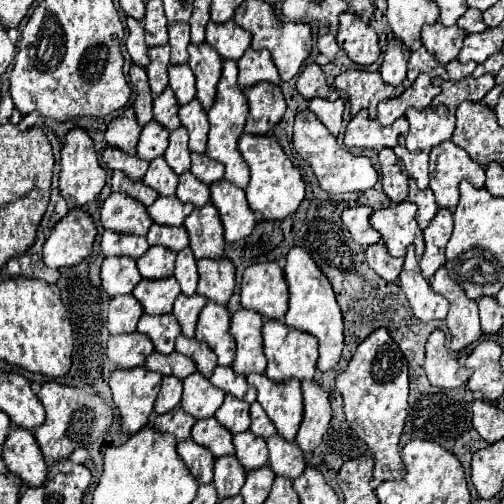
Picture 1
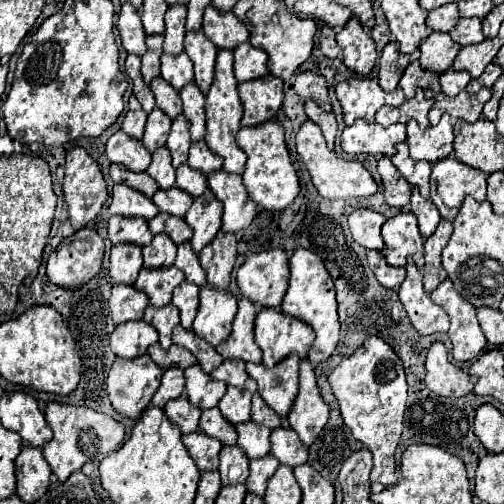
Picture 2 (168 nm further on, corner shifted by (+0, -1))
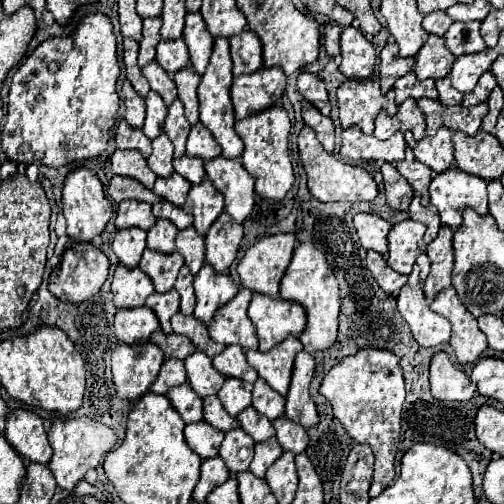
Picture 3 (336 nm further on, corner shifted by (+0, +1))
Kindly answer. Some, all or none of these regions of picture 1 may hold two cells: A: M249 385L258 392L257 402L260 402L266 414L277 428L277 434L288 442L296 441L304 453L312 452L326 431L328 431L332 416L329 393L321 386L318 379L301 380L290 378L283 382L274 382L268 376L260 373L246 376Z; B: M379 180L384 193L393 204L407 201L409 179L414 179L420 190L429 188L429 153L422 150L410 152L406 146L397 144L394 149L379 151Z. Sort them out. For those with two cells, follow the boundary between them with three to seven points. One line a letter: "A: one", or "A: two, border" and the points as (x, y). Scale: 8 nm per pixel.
A: two, border (301, 381), (302, 416), (295, 433), (295, 440)
B: two, border (393, 149), (393, 153), (409, 178)

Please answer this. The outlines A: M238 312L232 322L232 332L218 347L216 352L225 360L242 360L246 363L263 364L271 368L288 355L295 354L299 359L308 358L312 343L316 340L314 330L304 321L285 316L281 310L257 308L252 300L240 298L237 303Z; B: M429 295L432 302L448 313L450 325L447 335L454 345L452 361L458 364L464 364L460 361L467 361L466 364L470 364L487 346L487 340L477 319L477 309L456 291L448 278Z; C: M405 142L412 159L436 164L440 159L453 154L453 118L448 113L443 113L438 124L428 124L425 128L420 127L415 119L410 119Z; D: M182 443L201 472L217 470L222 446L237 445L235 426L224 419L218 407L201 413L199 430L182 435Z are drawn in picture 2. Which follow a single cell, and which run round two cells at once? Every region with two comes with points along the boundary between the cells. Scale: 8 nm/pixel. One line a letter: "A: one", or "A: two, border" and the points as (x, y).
A: two, border (258, 309), (253, 322), (253, 331), (255, 342), (262, 353), (262, 363)
B: one
C: one
D: two, border (199, 430), (209, 436), (213, 436), (223, 445)

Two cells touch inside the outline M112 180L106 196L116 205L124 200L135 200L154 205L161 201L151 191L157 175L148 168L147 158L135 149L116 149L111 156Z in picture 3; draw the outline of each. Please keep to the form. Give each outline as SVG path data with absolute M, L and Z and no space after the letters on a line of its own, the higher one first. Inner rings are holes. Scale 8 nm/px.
M116 149L110 167L115 175L136 179L147 189L152 189L157 175L148 168L147 158L135 149Z
M113 175L112 180L106 188L106 196L116 205L124 200L135 200L154 205L161 201L151 189L147 189L136 179Z

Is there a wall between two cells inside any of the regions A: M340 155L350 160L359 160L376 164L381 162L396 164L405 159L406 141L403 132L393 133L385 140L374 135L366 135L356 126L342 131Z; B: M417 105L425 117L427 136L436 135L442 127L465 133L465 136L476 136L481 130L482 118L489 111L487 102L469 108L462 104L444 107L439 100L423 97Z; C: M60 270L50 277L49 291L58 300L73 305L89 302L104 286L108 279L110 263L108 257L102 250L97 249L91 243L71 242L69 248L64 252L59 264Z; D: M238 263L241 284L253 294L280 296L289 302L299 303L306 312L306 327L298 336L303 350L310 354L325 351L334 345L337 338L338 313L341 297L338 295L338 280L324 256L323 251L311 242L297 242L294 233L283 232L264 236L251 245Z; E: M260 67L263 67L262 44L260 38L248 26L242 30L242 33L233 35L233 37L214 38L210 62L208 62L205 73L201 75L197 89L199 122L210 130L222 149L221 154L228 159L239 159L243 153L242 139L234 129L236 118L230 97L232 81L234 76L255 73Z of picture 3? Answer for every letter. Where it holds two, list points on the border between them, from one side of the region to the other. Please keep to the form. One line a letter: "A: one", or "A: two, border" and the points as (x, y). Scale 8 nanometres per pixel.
A: one
B: one
C: one
D: two, border (298, 243), (294, 247), (290, 260), (279, 280), (279, 295)
E: two, border (229, 38), (228, 44), (233, 76)

